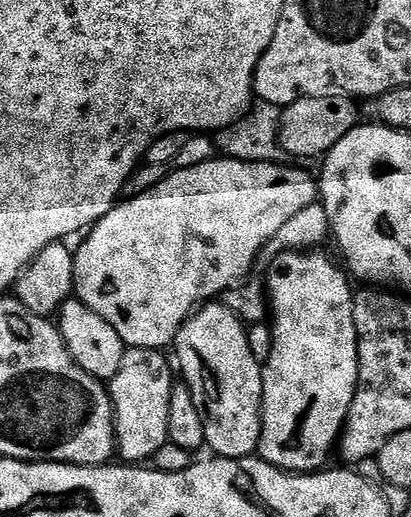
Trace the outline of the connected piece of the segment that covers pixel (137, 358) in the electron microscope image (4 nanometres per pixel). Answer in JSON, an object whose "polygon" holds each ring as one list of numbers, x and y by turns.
{"polygon":[[126,349,119,372,108,379,109,399,113,401,113,416,117,424,116,453,125,464,145,464,159,448,169,441,167,412,171,412,171,392,175,385,175,370,159,350]]}

